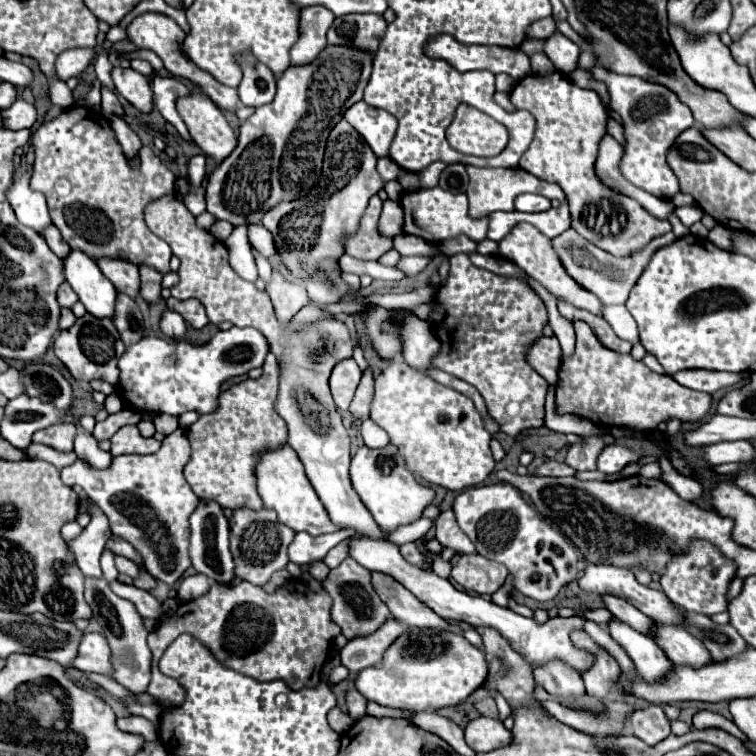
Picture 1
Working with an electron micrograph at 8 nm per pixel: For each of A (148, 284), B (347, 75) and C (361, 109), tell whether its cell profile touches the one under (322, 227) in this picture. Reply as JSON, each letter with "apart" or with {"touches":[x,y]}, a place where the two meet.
{"A":"apart","B":{"touches":[316,181]},"C":{"touches":[362,136]}}

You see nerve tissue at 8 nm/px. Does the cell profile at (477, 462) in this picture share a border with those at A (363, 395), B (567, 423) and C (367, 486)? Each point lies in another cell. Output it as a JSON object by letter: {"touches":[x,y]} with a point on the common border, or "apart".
{"A":{"touches":[371,395]},"B":"apart","C":{"touches":[408,469]}}

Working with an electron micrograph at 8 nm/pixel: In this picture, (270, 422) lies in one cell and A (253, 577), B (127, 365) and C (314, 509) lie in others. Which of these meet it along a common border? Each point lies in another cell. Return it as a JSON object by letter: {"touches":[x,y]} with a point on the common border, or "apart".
{"A":{"touches":[249,507]},"B":{"touches":[217,406]},"C":{"touches":[254,471]}}

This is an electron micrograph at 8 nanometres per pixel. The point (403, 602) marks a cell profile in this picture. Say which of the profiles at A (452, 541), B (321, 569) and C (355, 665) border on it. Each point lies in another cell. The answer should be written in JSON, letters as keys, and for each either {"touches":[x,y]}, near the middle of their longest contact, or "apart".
{"A":"apart","B":"apart","C":{"touches":[399,621]}}

